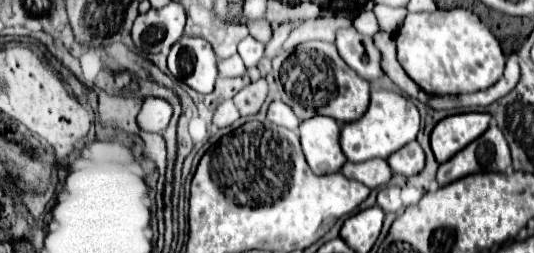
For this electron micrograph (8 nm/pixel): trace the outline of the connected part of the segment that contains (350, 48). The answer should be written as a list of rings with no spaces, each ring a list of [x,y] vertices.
[[[354,27],[340,29],[336,35],[336,47],[340,57],[366,81],[378,79],[382,75],[380,69],[380,53],[372,43],[372,37],[360,35]]]

